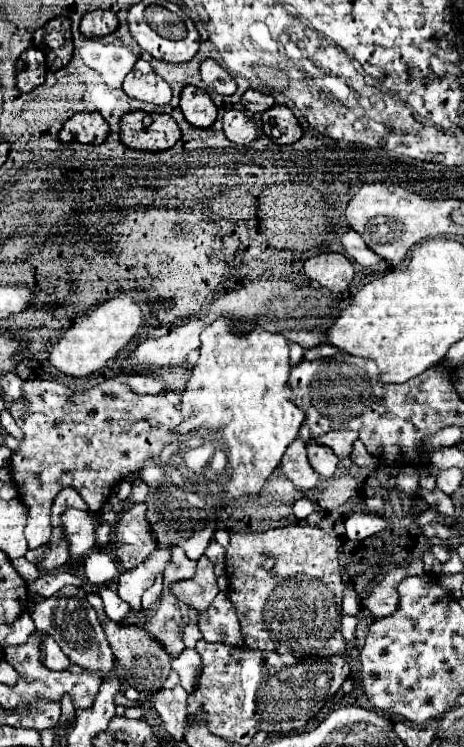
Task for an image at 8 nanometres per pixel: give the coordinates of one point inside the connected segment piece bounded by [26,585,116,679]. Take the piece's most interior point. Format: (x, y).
(67, 616)

